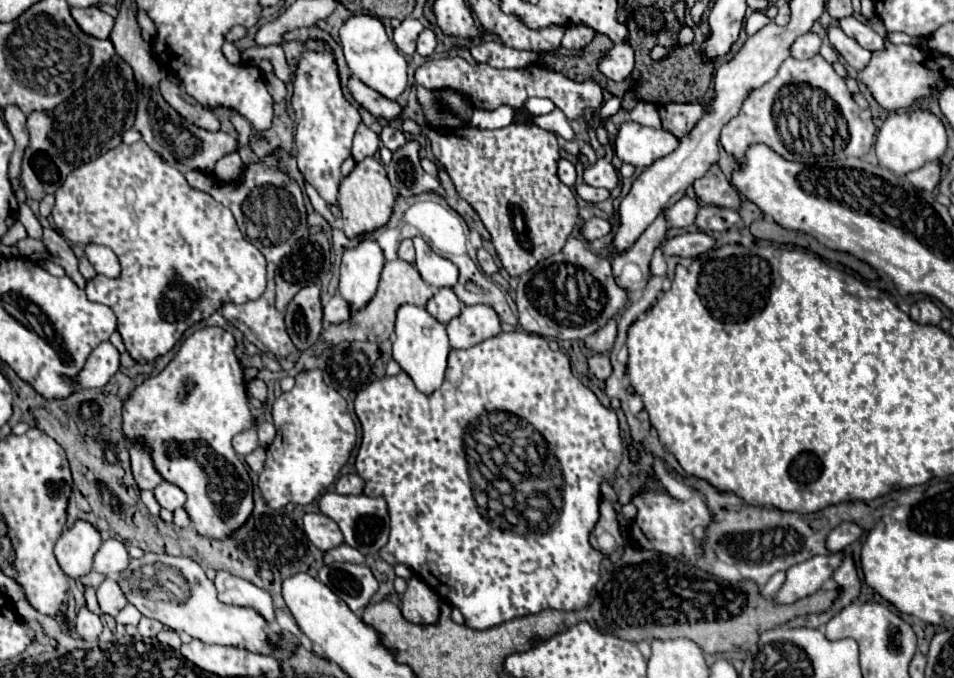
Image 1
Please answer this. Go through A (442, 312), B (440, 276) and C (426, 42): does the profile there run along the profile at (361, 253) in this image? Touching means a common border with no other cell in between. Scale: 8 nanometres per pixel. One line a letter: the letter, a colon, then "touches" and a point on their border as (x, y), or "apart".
A: apart
B: apart
C: apart

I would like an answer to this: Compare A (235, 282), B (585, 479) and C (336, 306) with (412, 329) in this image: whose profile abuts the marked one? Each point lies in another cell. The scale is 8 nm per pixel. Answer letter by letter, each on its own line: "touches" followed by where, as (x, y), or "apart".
A: apart
B: touches (416, 387)
C: apart

